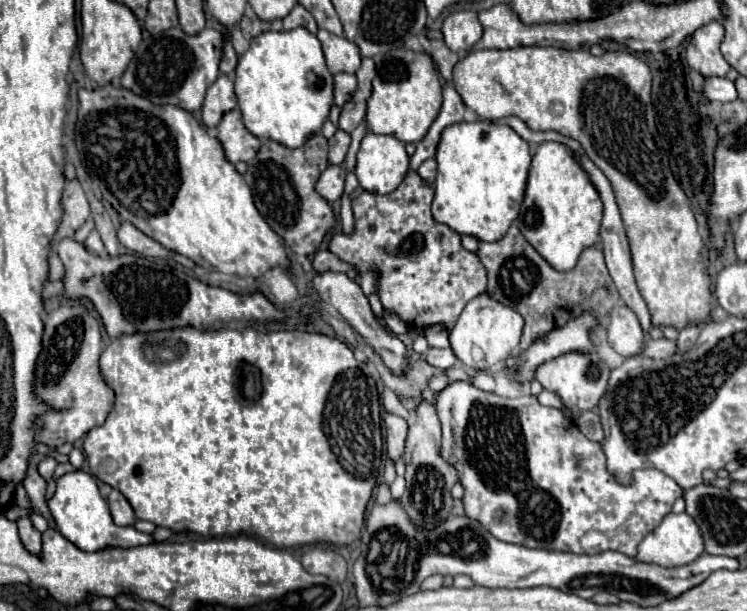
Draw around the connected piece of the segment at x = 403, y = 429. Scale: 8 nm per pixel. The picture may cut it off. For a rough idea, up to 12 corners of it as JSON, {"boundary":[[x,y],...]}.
{"boundary":[[384,416],[386,450],[392,462],[404,456],[408,424]]}

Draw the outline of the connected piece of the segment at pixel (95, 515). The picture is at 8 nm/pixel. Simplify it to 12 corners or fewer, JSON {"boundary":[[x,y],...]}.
{"boundary":[[96,478],[56,480],[46,504],[58,532],[84,552],[154,542],[116,526]]}

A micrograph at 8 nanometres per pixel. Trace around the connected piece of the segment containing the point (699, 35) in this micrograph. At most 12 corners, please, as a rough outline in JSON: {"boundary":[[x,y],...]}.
{"boundary":[[712,20],[690,36],[686,62],[702,76],[726,76],[724,28]]}

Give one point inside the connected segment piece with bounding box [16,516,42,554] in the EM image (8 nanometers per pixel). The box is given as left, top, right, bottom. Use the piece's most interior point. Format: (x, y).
(30, 536)

